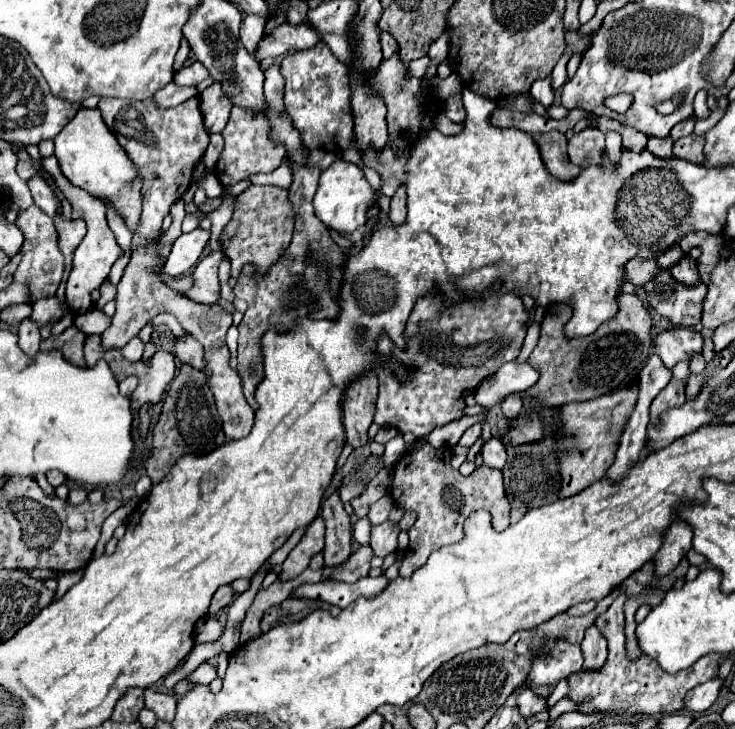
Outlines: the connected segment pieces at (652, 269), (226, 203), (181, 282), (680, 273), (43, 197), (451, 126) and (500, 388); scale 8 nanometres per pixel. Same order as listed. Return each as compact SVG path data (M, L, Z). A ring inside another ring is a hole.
M630 259L626 261L626 281L634 283L636 287L642 287L642 283L650 281L654 275L656 275L656 269L658 265L652 261L652 259Z
M236 196L225 197L222 205L218 209L207 214L207 217L212 222L210 238L211 250L221 250L220 234L232 217L235 200Z
M164 267L158 269L158 277L160 277L160 281L164 285L168 285L174 291L188 291L192 287L192 283L194 283L194 279L190 275L182 275L182 277L170 277L170 275L166 275Z
M684 255L676 265L672 265L670 273L676 277L676 281L688 281L688 285L692 285L692 281L700 281L696 261L690 255Z
M34 177L34 179L28 181L28 187L30 187L30 191L32 191L34 203L36 203L44 213L48 213L48 215L54 219L54 217L60 213L60 207L62 207L62 205L60 205L60 201L58 201L54 189L48 185L48 181L42 179L42 177Z
M444 113L436 117L434 126L444 135L456 135L463 129L463 123L453 123Z
M526 361L526 363L506 363L496 375L488 377L488 381L482 381L476 389L476 403L482 407L494 407L500 403L500 397L508 393L522 393L524 389L530 389L532 383L538 381L538 371Z

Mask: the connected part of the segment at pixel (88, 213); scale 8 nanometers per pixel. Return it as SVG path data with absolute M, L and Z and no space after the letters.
M26 145L26 151L28 151L30 157L42 159L44 169L54 175L56 187L58 187L58 189L64 193L64 197L72 203L72 209L76 209L76 211L80 211L80 213L84 215L84 221L86 221L86 225L88 225L88 233L86 233L84 241L80 243L80 247L78 247L76 253L74 253L74 265L72 265L72 271L70 271L68 283L66 283L66 285L68 285L68 287L66 287L66 303L68 303L70 311L72 311L72 313L86 313L86 311L92 307L90 293L92 293L94 289L98 289L108 277L110 269L112 265L114 265L114 261L122 255L122 249L118 247L116 237L114 237L114 233L110 231L110 227L108 227L108 223L106 223L106 207L104 207L104 203L96 201L94 197L88 197L88 193L84 193L82 189L76 189L76 187L68 185L68 181L64 181L64 175L62 175L60 169L58 169L56 155L44 159L44 157L40 157L36 145Z

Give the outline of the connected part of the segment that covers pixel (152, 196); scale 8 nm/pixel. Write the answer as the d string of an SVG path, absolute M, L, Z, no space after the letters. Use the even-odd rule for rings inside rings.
M104 97L100 99L98 109L108 129L118 137L118 143L136 163L144 181L144 211L136 233L152 237L160 231L162 219L168 215L170 205L190 187L192 171L208 147L208 131L202 123L200 99L192 97L172 109L160 109L152 97L144 101Z

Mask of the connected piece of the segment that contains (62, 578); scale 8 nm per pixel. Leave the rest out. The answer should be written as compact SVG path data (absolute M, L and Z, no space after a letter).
M74 571L74 573L60 573L58 575L58 589L56 589L56 599L62 597L72 585L76 585L82 579L82 571Z

